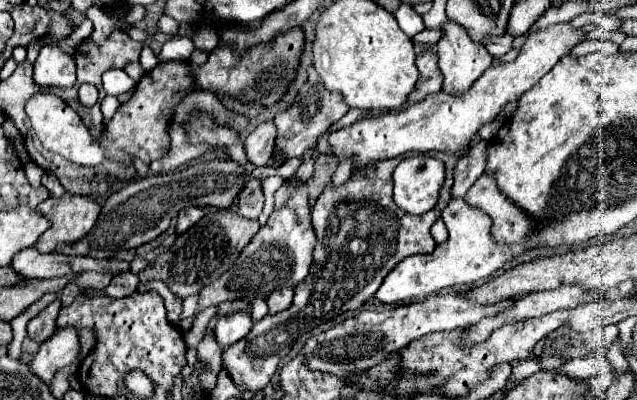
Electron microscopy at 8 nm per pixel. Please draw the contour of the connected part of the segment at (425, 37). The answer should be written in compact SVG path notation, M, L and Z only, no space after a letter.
M425 29L425 31L421 31L421 33L417 33L415 37L413 37L413 41L421 41L421 43L437 43L439 39L443 37L443 33L441 31L433 31L433 29Z

